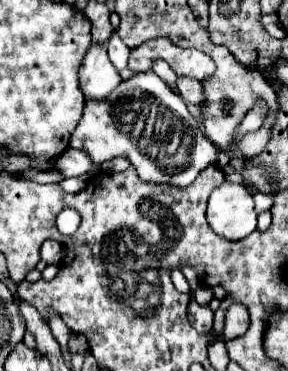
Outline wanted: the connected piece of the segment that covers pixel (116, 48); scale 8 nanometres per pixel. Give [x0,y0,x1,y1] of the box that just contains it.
[108,32,130,70]

